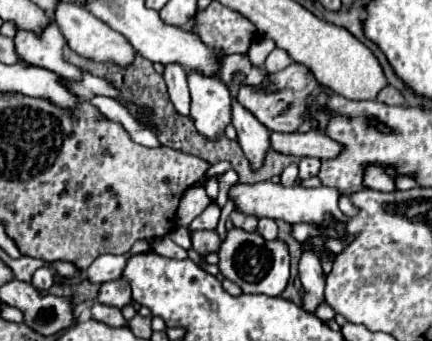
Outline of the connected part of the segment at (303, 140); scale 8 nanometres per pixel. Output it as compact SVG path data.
M308 131L308 133L272 133L272 149L296 155L296 157L318 157L318 159L334 159L342 153L342 145L330 139L324 133Z

